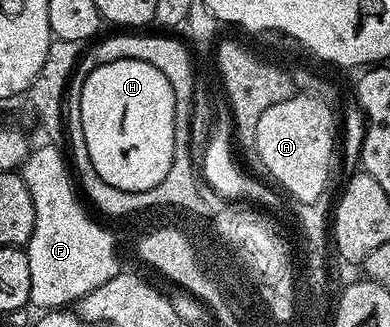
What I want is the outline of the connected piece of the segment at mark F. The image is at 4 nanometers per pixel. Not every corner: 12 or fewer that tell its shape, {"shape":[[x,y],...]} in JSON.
{"shape":[[52,143],[19,169],[35,206],[29,304],[68,309],[119,271]]}

